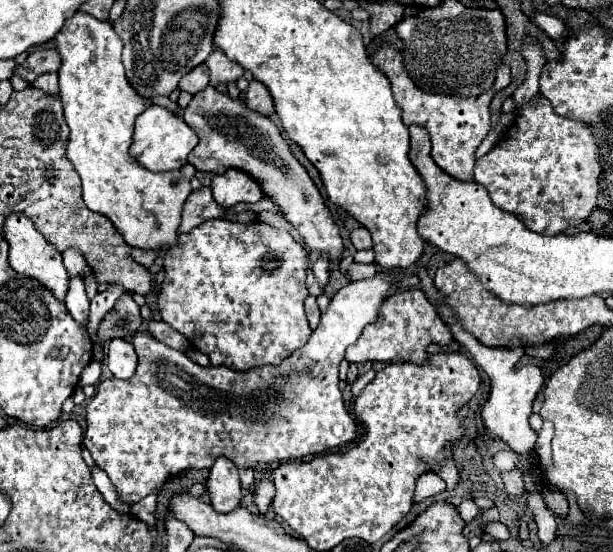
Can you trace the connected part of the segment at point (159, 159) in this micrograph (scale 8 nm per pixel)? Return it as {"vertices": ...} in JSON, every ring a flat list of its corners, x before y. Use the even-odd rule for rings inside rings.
{"vertices":[[149,104,135,120,135,132,133,142,129,148,129,154,141,162,147,170,153,172,167,172,167,170,179,170,185,162,189,152,197,146,197,134,175,114,169,110]]}

